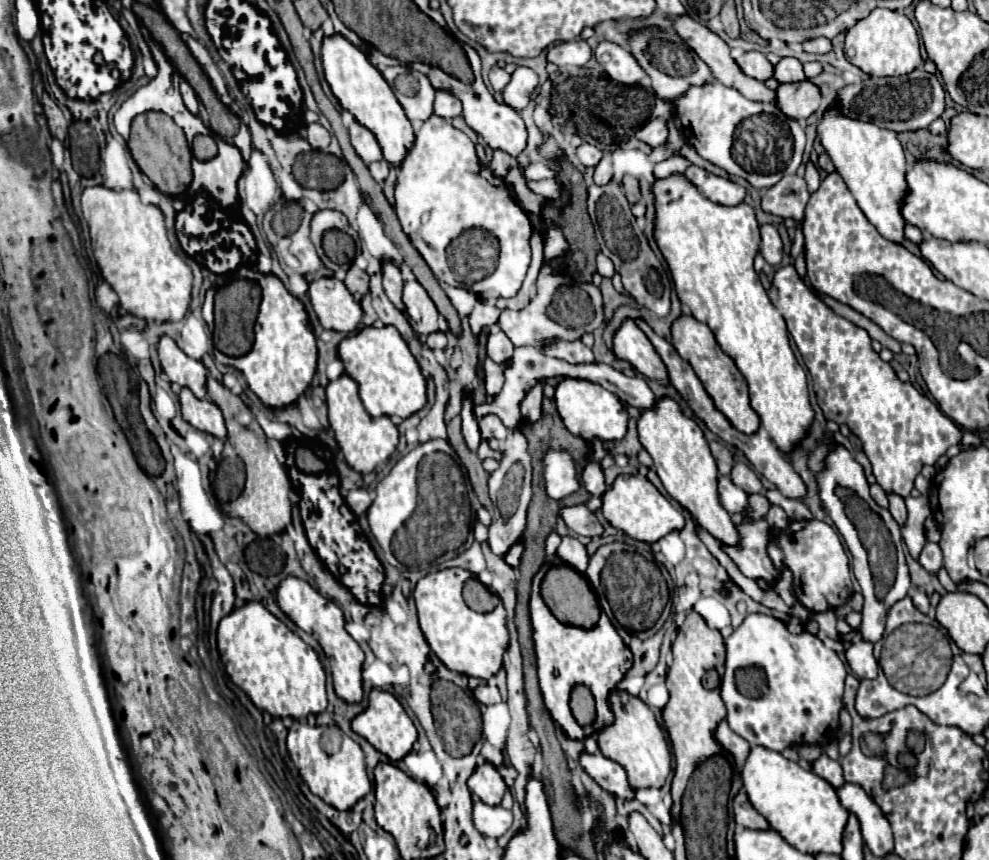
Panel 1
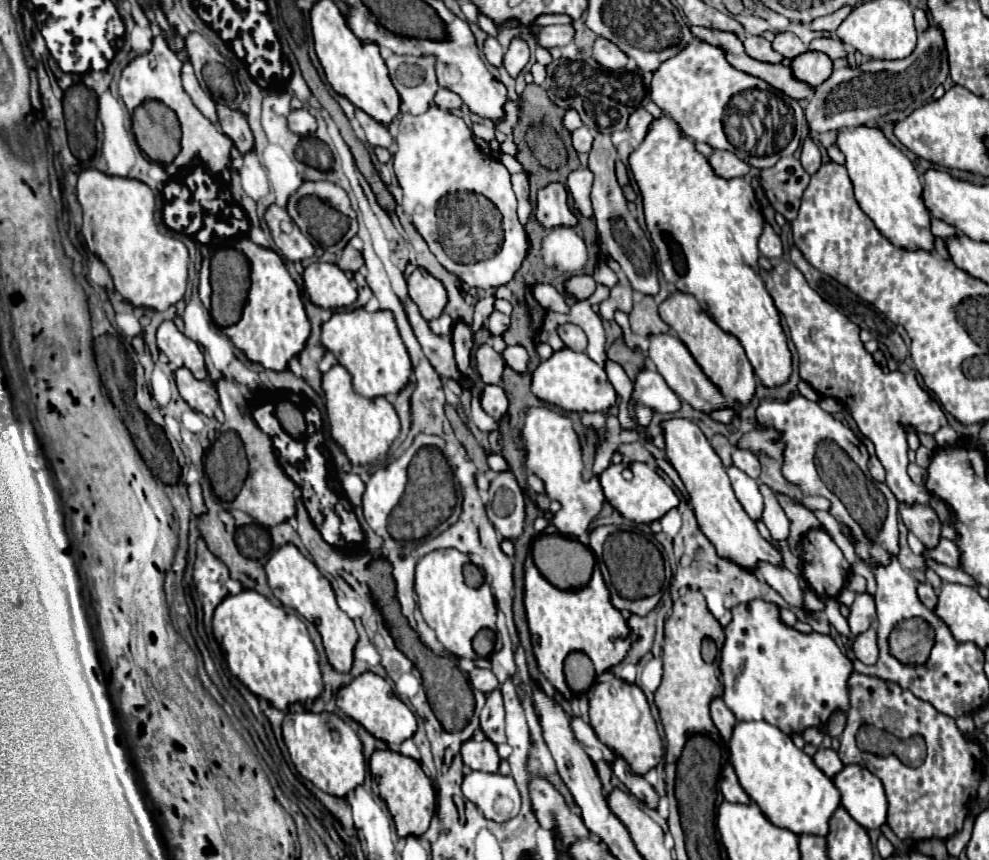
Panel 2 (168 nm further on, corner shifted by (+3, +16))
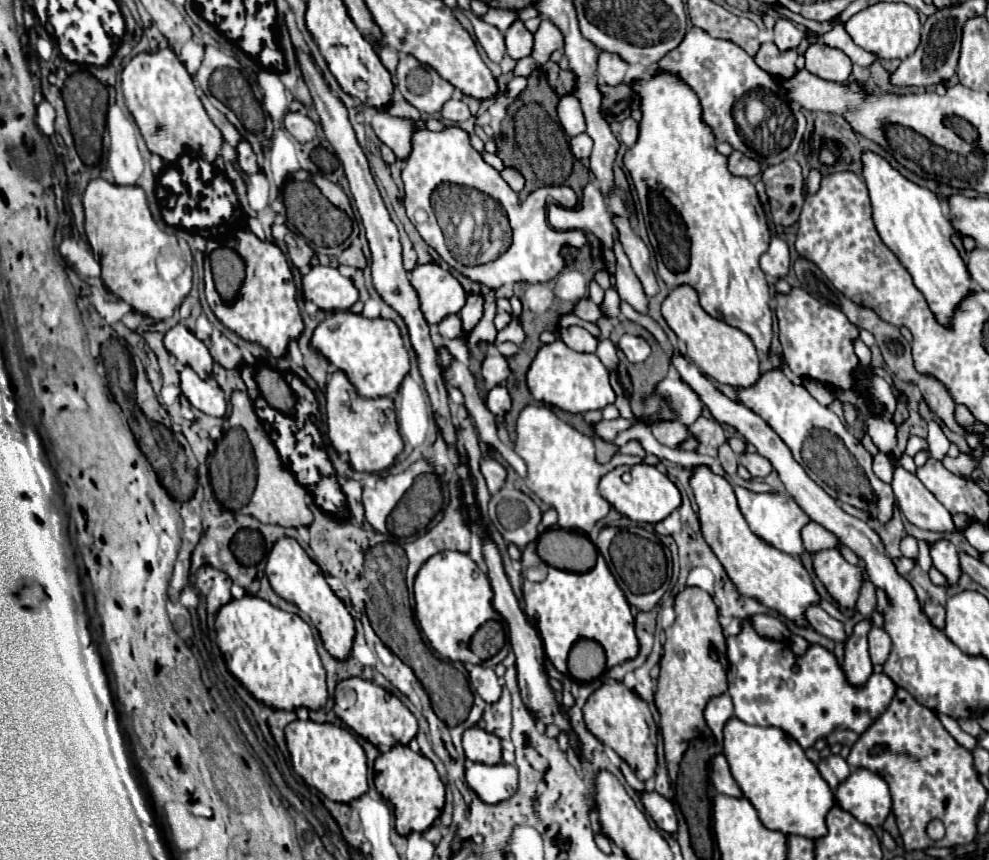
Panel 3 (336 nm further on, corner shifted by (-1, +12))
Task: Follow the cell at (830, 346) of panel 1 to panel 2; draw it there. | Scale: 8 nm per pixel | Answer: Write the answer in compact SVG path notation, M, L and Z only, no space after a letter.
M779 260L773 266L771 272L773 278L773 288L771 288L771 296L775 300L777 310L787 318L787 326L791 330L791 340L799 352L799 374L801 380L807 382L819 396L829 396L835 400L841 400L853 420L857 422L861 434L865 438L869 438L875 444L877 450L877 458L881 460L885 472L887 472L887 486L891 488L891 492L897 496L899 502L929 502L929 492L925 490L925 486L919 486L915 482L911 482L911 478L907 476L907 452L909 452L909 444L907 444L907 434L909 432L917 432L917 434L929 434L933 436L939 428L947 426L947 418L941 410L941 406L931 398L931 394L927 390L923 390L915 378L915 374L903 374L903 372L889 372L885 374L881 370L881 366L873 360L873 356L865 350L863 342L859 340L859 326L855 322L851 322L847 316L843 316L841 312L837 312L831 304L827 304L803 278L803 274L789 262L789 260Z

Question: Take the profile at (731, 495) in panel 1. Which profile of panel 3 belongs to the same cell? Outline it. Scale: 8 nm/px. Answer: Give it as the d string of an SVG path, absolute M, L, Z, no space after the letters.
M735 488L739 508L751 528L753 534L757 534L761 540L765 540L769 546L791 554L801 556L805 552L801 542L801 528L809 524L809 516L797 506L797 502L787 492L749 492L745 488Z

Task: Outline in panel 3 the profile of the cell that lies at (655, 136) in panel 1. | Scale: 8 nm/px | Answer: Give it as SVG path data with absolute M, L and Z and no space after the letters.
M627 118L627 120L623 120L621 122L621 142L627 146L627 148L631 148L633 144L635 144L635 140L637 140L637 134L639 134L639 124L633 120L633 118Z

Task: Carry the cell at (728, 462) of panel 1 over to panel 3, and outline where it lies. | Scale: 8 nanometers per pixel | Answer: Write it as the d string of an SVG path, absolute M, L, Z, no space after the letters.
M723 444L719 448L719 462L725 468L725 472L729 474L737 474L737 456L735 452L729 448L729 444Z

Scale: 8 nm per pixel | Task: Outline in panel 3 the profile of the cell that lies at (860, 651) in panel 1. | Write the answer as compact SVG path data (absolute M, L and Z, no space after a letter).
M871 626L869 630L869 656L873 664L883 664L891 652L891 638L883 628Z

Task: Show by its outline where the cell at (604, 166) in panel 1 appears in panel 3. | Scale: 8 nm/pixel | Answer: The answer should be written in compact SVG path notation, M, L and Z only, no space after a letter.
M595 182L585 188L579 208L565 209L551 204L547 207L547 216L555 230L589 230L607 248L613 248L613 222L607 212L603 194Z

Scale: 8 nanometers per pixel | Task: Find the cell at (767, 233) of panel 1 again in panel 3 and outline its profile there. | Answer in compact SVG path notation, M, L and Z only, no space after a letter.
M771 238L771 244L769 244L769 250L761 256L761 270L767 274L767 276L773 276L773 278L785 278L787 272L791 268L791 262L789 262L789 250L787 250L787 244L785 240L781 238Z

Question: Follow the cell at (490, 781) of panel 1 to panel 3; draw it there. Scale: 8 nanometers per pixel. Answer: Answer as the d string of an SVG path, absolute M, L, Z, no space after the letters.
M473 726L463 732L463 750L469 760L483 764L501 762L501 742L495 734Z

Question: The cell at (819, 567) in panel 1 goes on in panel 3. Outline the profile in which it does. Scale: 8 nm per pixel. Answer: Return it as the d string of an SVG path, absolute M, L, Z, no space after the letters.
M837 548L813 554L813 570L829 596L843 608L855 608L861 586L867 582L865 566L849 564Z

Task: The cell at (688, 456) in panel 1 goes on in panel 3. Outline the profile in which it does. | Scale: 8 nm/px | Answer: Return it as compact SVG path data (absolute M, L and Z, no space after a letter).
M697 466L691 478L691 488L695 492L695 500L699 506L701 532L711 550L715 552L715 556L719 558L719 562L723 564L727 576L737 586L739 594L759 600L763 606L777 610L781 616L795 622L797 626L809 626L805 610L809 606L819 604L821 598L803 564L793 556L769 546L749 530L737 506L735 492L725 478L711 474L707 466Z

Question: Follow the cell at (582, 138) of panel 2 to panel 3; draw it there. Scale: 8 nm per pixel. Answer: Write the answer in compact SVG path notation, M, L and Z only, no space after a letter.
M579 134L579 136L571 138L571 152L575 154L577 160L589 158L589 154L591 154L591 138L587 134Z

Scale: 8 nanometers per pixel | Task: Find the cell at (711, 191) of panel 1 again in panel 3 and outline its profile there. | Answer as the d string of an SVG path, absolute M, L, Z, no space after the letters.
M735 152L729 156L729 172L735 176L753 178L759 174L759 162L751 160L749 156L743 156L743 152Z

